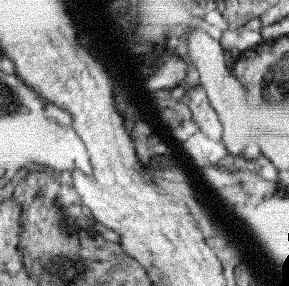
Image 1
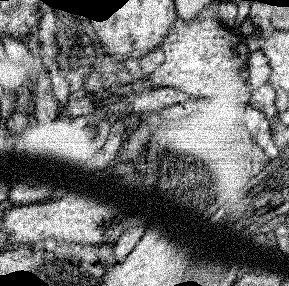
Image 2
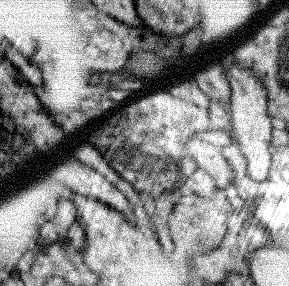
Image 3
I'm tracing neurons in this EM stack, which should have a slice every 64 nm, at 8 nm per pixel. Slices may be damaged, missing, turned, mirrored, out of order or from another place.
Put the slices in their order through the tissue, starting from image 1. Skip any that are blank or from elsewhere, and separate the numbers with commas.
1, 3, 2

